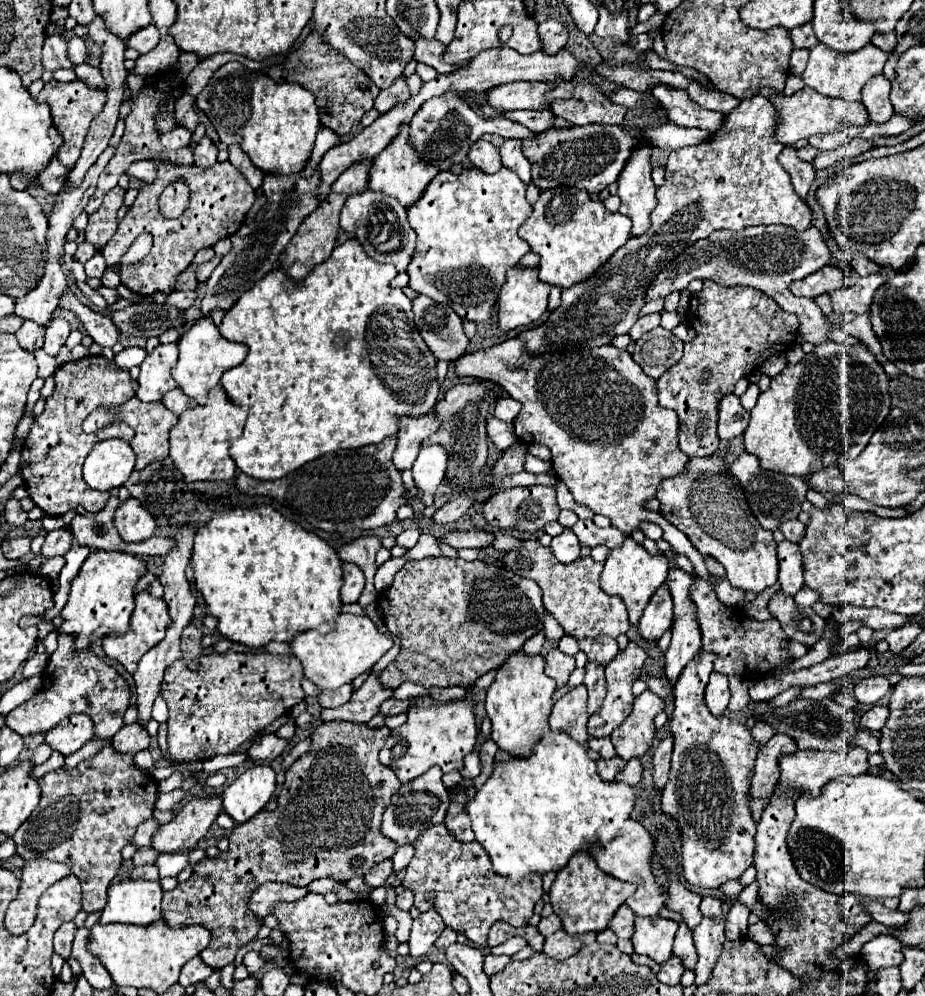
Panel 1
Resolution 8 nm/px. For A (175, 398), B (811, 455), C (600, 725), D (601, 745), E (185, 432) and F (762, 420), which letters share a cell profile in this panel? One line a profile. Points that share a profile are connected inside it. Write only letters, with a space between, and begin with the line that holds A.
A
B F
C
D
E

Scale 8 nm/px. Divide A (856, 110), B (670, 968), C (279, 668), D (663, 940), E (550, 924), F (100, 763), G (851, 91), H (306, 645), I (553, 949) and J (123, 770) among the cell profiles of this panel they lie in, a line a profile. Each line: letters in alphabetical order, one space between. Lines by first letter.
A
B
C
D
E
F J
G
H
I

